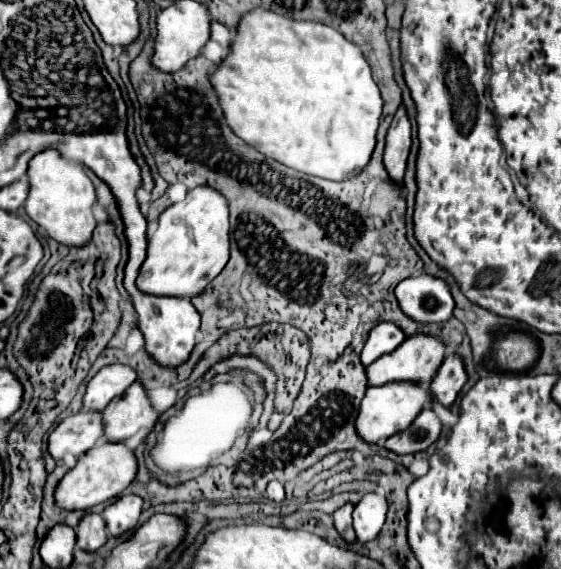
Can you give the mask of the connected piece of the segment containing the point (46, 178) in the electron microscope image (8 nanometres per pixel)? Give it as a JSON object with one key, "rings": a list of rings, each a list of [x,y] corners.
{"rings":[[[48,148],[32,158],[28,168],[28,180],[32,184],[32,192],[26,200],[28,216],[56,242],[76,248],[86,246],[92,240],[92,232],[96,228],[96,218],[92,212],[96,192],[84,168],[76,162],[64,160],[56,150]]]}

